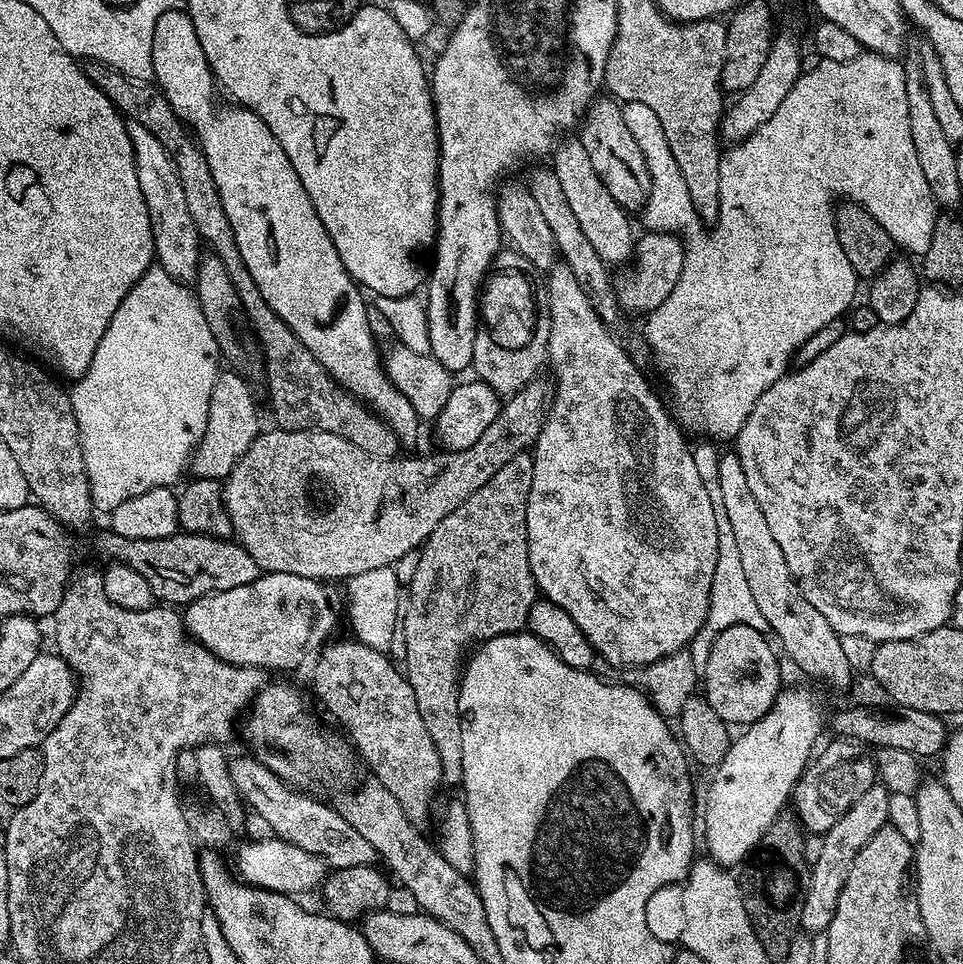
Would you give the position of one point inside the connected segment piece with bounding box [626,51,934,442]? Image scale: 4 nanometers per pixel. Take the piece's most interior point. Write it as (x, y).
(771, 274)

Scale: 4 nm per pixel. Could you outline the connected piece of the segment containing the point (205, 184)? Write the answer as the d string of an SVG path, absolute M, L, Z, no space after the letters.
M89 63L86 71L88 79L95 82L105 92L110 98L110 102L116 105L121 113L126 114L127 119L142 122L142 126L146 126L146 130L150 130L150 134L154 134L158 138L158 142L162 142L162 146L166 146L170 158L174 158L174 166L178 166L178 178L182 178L182 191L186 193L186 203L190 210L190 218L194 218L194 226L198 230L201 241L207 247L209 244L212 247L209 249L219 256L226 266L226 270L230 274L230 282L234 282L239 307L242 312L244 308L245 314L248 315L248 320L252 323L252 332L256 335L256 340L260 343L261 350L264 351L264 372L268 375L268 396L272 399L272 412L276 415L275 427L283 428L286 432L338 434L342 438L346 438L346 442L354 442L354 446L366 450L366 454L377 458L388 458L399 453L396 451L401 451L402 445L390 430L387 422L381 416L376 415L363 400L351 396L316 361L314 354L310 354L310 350L306 350L306 346L302 346L302 342L294 334L294 330L290 330L290 326L286 326L286 322L282 322L282 318L278 318L278 314L274 314L274 310L270 310L270 306L266 306L266 298L262 298L262 294L258 294L258 286L254 286L254 278L250 278L250 270L246 270L246 262L242 262L242 254L238 254L238 246L234 242L234 230L230 230L230 218L226 218L226 210L222 210L222 198L218 198L218 190L214 186L214 178L208 169L204 152L190 135L186 125L180 121L178 114L174 114L174 110L167 98L164 97L163 92L156 87L155 83L124 76L121 72L116 72L113 68L109 68L106 64Z

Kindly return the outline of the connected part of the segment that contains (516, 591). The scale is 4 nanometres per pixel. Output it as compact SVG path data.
M523 452L510 458L510 462L506 462L506 466L502 466L502 470L498 470L498 474L494 474L494 478L490 478L482 490L474 490L474 494L470 494L462 506L446 514L446 518L434 526L419 549L420 557L412 568L412 581L406 584L406 603L402 608L402 668L410 682L410 690L414 690L418 714L422 714L422 723L434 741L434 750L438 750L445 785L459 785L462 778L462 726L458 714L458 698L466 653L477 642L525 631L530 610L538 599L536 580L530 570L526 534L526 502L530 498L530 482L534 482L531 455Z

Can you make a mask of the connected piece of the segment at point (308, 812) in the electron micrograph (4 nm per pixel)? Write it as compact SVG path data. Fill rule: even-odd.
M251 754L232 756L229 759L230 777L245 805L257 812L268 823L268 828L277 840L285 840L294 846L302 846L310 854L324 861L329 869L349 868L350 866L375 865L378 857L376 848L346 822L346 818L335 807L323 804L320 798L297 790L278 778L266 766L262 766Z

